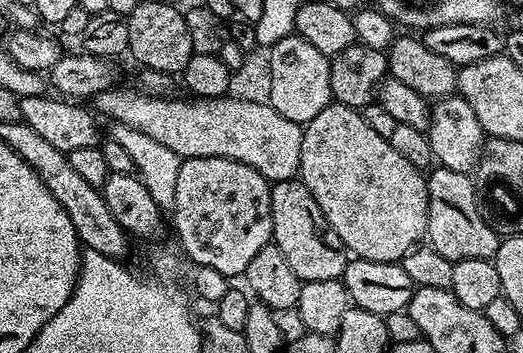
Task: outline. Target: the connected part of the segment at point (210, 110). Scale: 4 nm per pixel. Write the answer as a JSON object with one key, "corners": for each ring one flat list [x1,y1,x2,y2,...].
{"corners":[[123,87,110,88,93,98,94,111,100,117,108,116,108,121,149,134,149,138,169,146,181,158,229,158,245,162,245,166,253,166,253,170,272,182,299,176,304,125,285,118,269,103,239,100,230,94,208,100,171,100,170,95,152,96]]}

